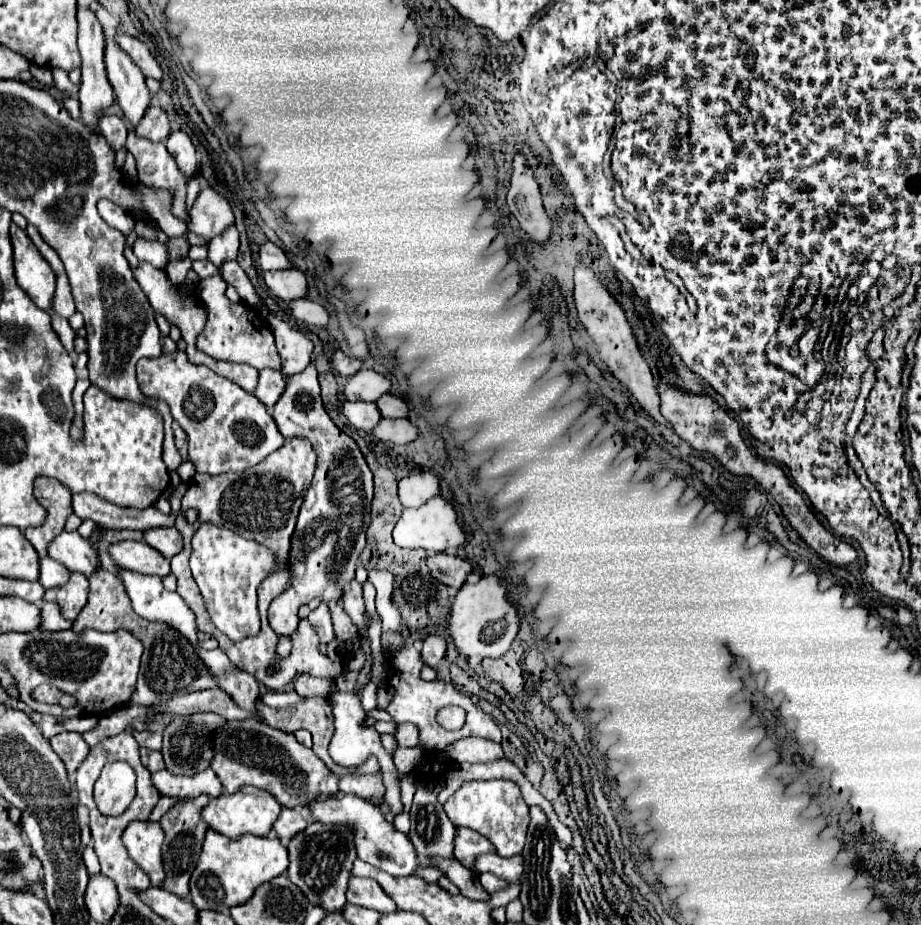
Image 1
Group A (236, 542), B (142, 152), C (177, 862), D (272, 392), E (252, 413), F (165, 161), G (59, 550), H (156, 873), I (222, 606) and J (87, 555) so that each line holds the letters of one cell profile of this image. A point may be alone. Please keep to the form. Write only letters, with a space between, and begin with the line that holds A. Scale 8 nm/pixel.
A I
B F
C
D
E
G J
H

